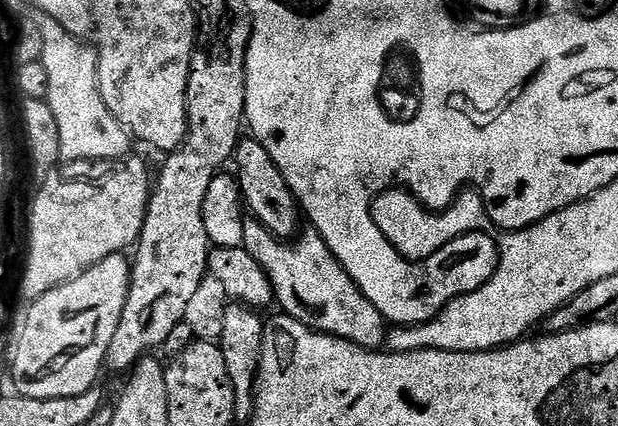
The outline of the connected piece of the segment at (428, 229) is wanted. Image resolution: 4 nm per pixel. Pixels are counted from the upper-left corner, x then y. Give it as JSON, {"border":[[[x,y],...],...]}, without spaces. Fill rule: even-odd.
{"border":[[[397,188],[388,190],[371,202],[371,215],[378,232],[394,247],[397,253],[405,252],[411,258],[427,256],[443,242],[449,242],[453,236],[476,227],[479,214],[483,214],[483,212],[481,212],[478,193],[470,188],[460,191],[458,197],[441,213],[429,211],[413,194]]]}

